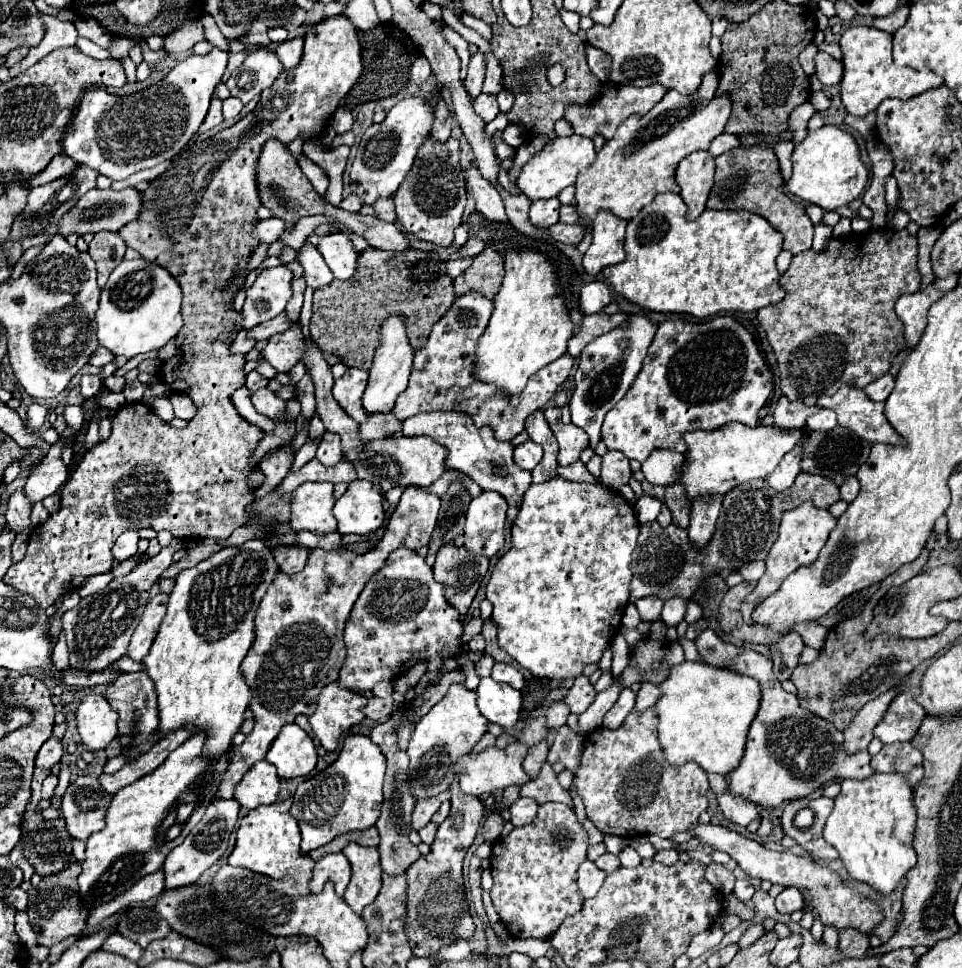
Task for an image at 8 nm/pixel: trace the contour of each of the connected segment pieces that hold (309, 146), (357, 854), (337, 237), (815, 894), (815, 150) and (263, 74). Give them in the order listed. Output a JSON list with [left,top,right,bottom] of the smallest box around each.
[[303,141,349,205],[343,843,381,915],[317,233,359,279],[691,823,883,933],[787,125,869,211],[227,51,283,103]]

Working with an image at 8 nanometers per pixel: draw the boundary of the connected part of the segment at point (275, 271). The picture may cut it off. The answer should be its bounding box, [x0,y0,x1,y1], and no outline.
[243,265,293,329]

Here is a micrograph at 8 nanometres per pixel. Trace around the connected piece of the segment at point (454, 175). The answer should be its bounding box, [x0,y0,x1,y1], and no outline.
[393,135,467,247]

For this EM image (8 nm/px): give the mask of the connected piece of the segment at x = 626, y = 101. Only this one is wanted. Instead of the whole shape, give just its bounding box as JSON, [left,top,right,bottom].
[565,83,667,139]

